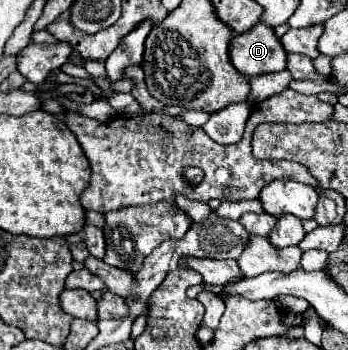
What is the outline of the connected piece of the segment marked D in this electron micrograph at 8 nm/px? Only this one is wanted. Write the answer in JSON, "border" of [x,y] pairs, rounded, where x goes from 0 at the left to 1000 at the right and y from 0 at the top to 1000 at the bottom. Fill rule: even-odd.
{"border":[[[750,63],[664,114],[658,166],[704,223],[767,206],[807,206],[825,183],[825,154],[802,109],[773,74]]]}

